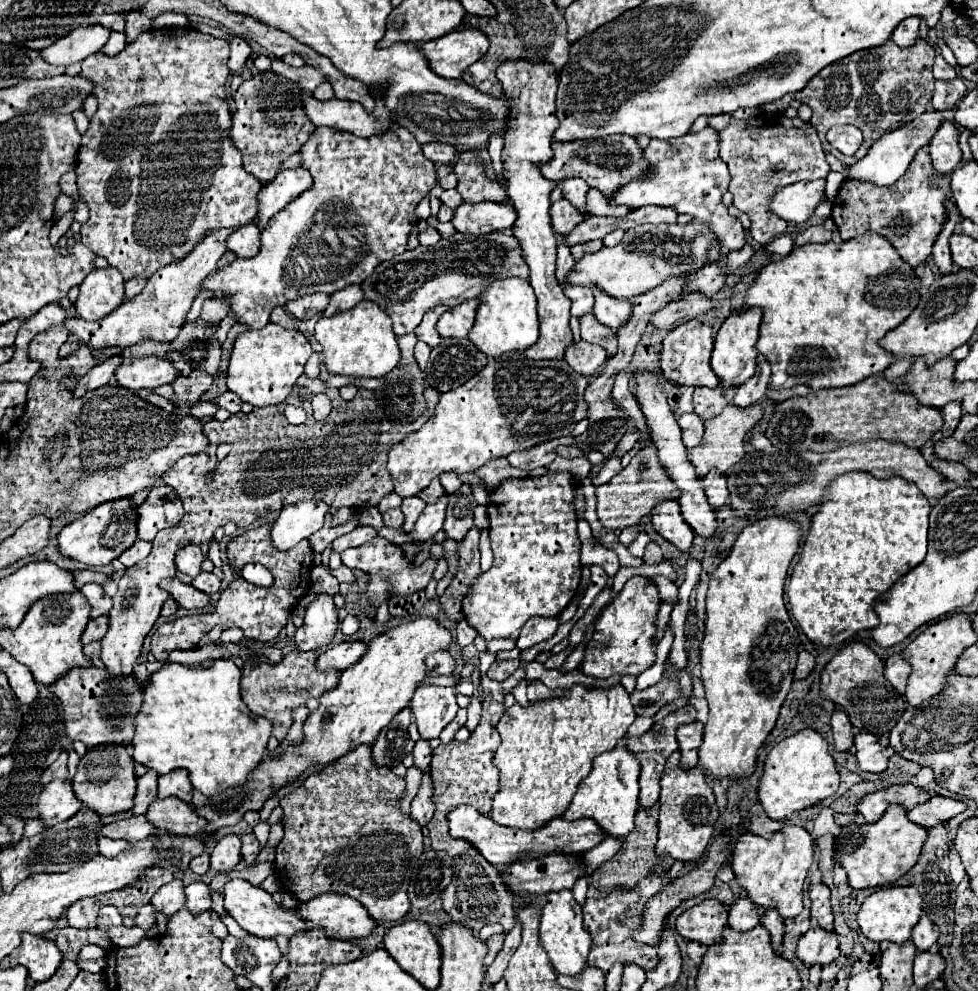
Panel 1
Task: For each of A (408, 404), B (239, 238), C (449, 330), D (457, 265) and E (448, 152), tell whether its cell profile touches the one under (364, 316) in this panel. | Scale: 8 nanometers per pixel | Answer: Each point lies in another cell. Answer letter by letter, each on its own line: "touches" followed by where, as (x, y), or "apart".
A: touches (397, 361)
B: apart
C: apart
D: touches (385, 312)
E: apart

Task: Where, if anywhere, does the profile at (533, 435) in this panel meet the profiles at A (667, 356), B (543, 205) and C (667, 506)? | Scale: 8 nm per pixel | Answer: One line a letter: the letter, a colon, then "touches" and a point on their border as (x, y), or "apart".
A: apart
B: touches (540, 359)
C: apart

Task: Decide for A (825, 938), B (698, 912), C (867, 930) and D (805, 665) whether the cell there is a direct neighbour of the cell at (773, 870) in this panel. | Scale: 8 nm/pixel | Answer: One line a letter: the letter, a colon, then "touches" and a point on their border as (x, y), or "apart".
A: apart
B: apart
C: apart
D: apart

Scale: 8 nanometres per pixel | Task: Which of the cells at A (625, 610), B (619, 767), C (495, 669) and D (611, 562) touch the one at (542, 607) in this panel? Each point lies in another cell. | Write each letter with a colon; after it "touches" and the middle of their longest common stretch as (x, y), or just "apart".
A: apart
B: apart
C: apart
D: touches (580, 542)

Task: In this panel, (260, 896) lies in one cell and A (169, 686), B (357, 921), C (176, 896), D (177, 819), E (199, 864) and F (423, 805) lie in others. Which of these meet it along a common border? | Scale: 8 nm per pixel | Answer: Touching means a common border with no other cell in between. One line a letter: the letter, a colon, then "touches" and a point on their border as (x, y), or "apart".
A: apart
B: touches (301, 917)
C: apart
D: apart
E: apart
F: apart

